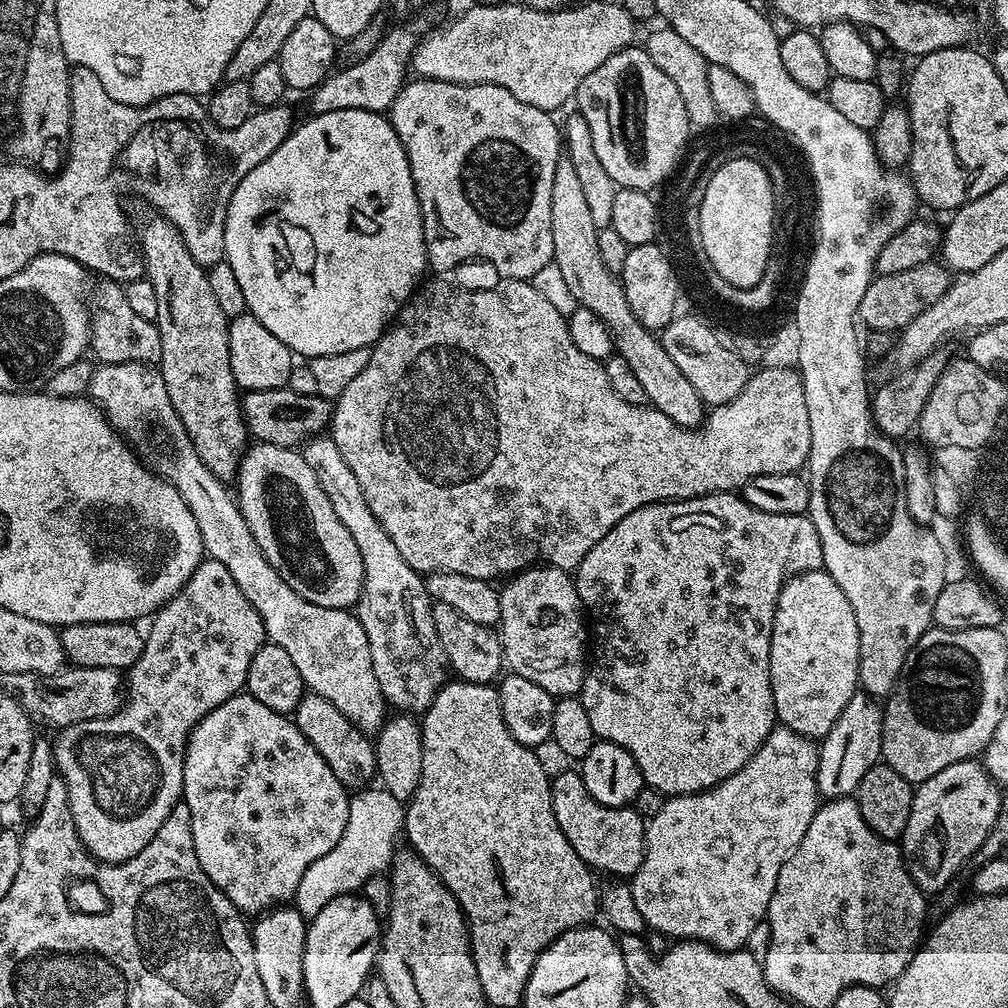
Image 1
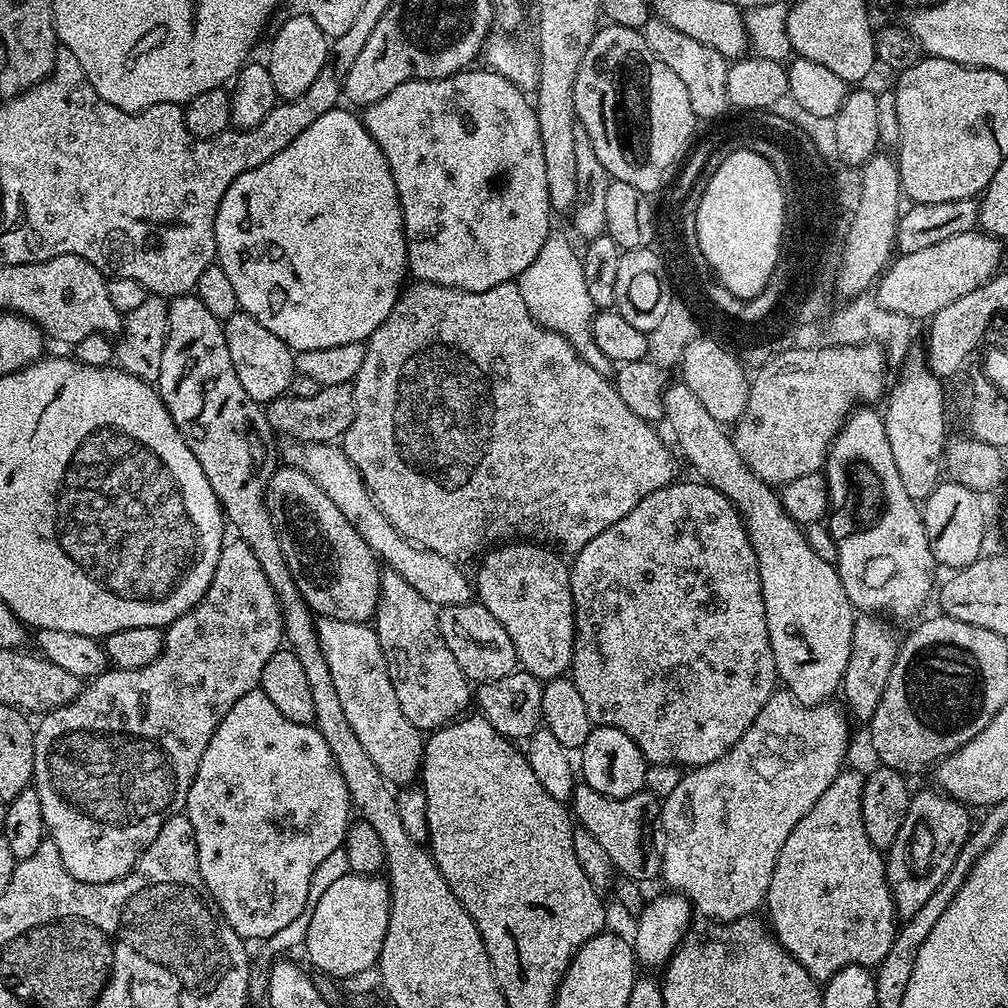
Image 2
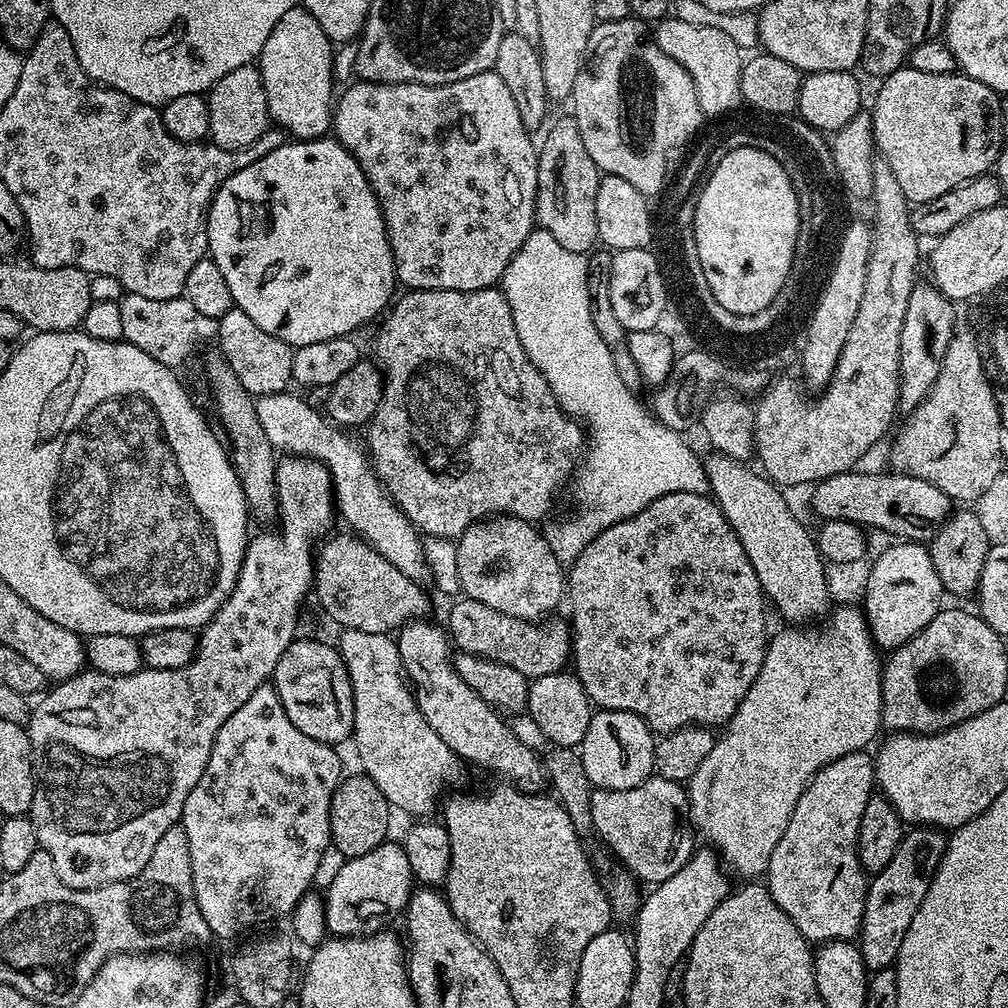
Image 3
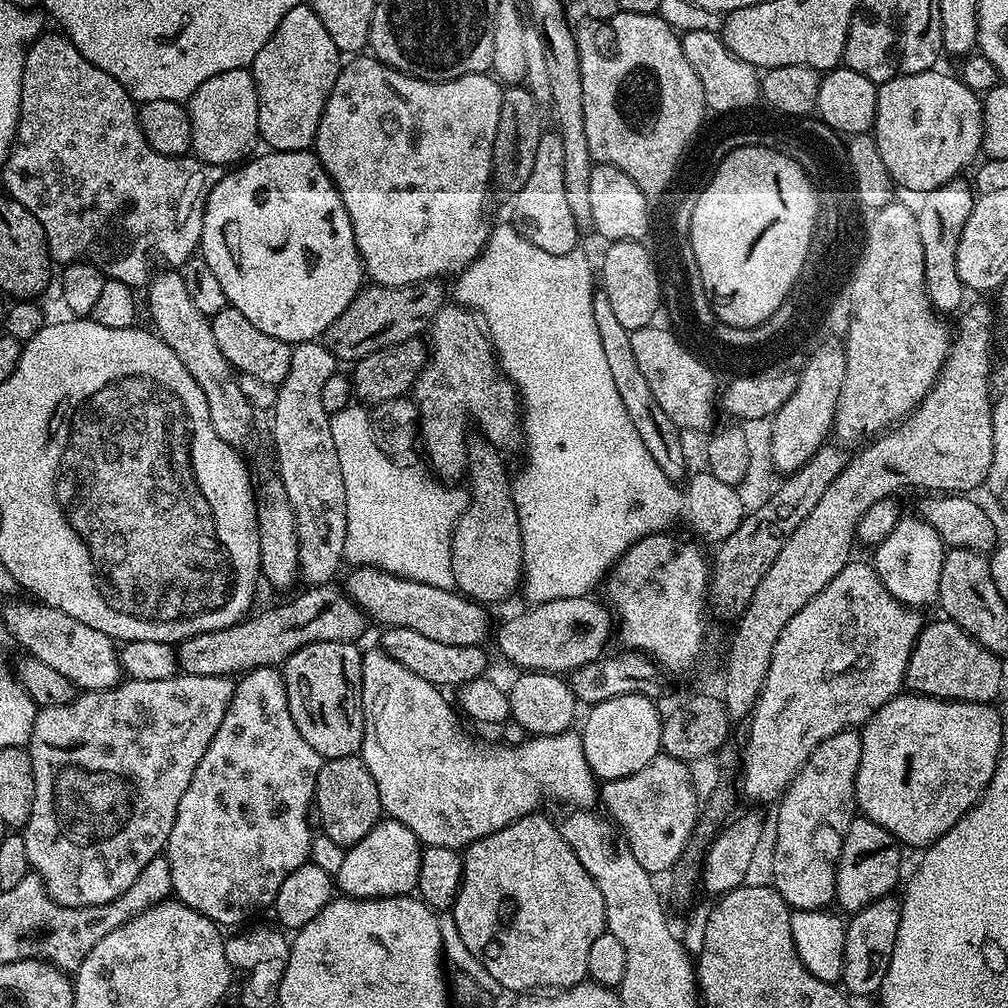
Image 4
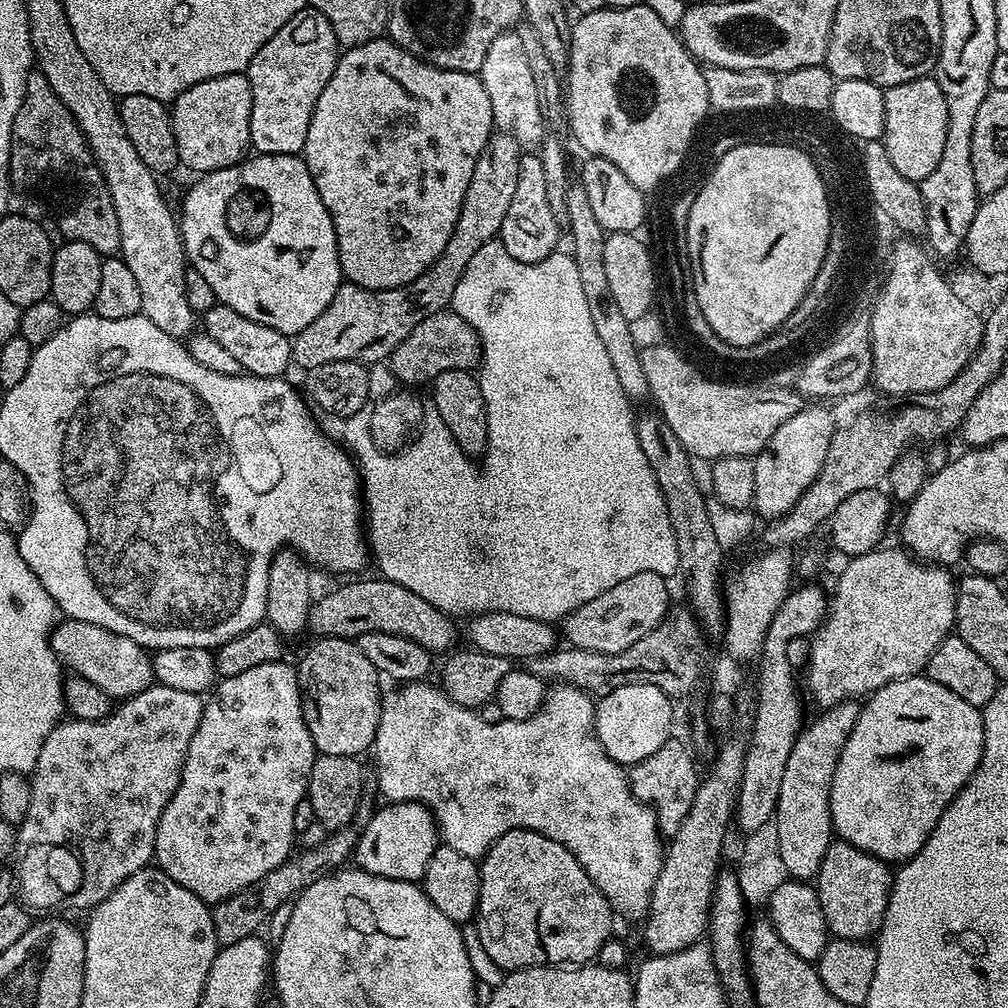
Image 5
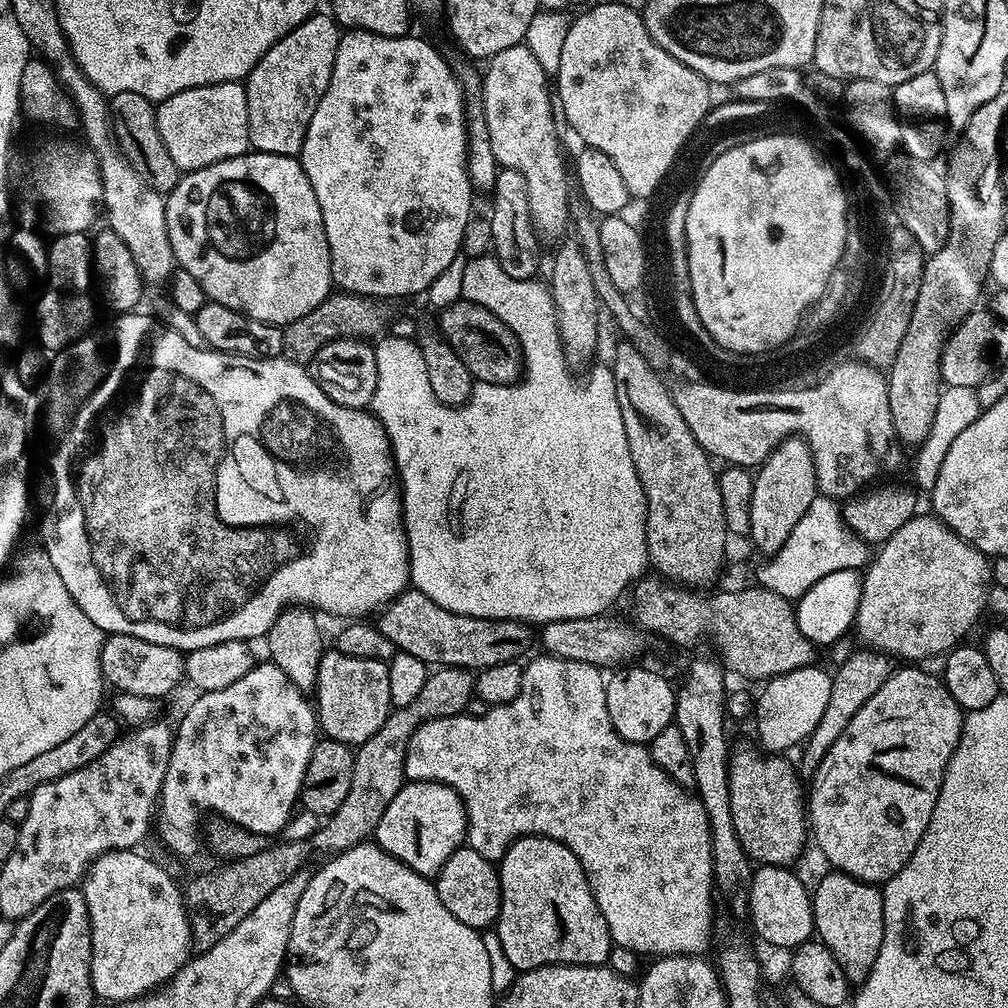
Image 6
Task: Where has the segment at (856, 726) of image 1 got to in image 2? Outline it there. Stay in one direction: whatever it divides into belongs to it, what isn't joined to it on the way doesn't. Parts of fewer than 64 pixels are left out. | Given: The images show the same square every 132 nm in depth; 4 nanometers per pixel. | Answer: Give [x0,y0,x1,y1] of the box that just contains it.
[842,614,901,722]

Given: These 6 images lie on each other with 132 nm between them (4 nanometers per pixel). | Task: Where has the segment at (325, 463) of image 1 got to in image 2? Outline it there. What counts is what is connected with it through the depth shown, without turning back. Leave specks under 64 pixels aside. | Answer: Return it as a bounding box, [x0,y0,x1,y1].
[374,567,474,730]

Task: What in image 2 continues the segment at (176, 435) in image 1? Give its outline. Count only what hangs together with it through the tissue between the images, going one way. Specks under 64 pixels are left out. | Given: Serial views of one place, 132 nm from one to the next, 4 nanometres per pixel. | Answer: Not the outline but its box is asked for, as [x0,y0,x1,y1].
[316,618,425,785]

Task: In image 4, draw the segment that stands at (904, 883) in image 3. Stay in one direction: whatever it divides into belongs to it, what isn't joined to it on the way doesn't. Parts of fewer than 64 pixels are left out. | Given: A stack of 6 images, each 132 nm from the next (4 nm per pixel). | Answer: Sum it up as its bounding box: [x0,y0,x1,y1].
[840,894,900,997]

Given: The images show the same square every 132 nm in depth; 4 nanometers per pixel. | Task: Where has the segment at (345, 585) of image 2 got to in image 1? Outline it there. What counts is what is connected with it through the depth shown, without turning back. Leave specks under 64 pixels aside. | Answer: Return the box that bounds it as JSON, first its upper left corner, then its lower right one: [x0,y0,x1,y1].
[234,443,364,610]

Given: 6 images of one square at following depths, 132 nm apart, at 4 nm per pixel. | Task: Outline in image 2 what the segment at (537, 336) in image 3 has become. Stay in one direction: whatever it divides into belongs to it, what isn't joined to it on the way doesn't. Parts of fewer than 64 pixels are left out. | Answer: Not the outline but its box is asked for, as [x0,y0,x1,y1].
[518,234,610,373]

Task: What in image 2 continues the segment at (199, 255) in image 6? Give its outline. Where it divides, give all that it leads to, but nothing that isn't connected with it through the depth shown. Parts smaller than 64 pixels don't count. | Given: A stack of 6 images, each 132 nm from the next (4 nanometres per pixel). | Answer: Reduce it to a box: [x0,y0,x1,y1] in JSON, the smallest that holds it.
[216,106,408,353]

